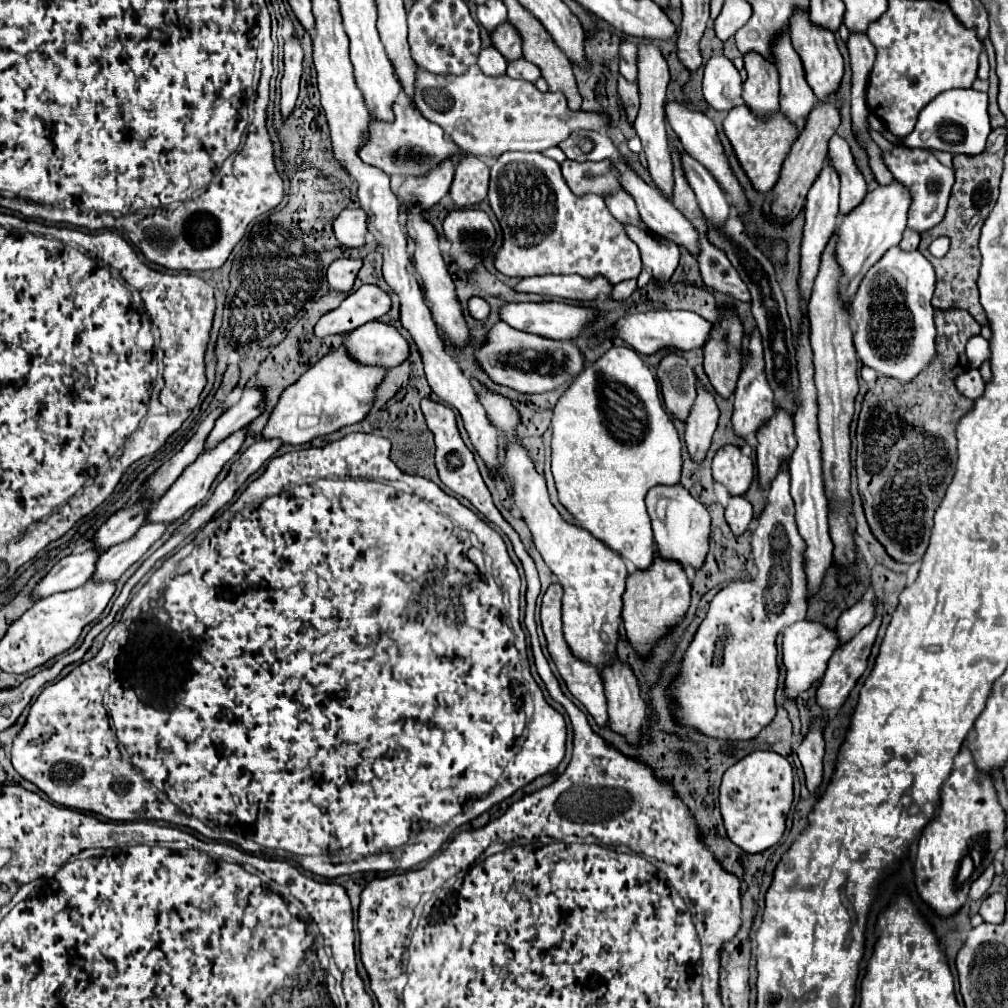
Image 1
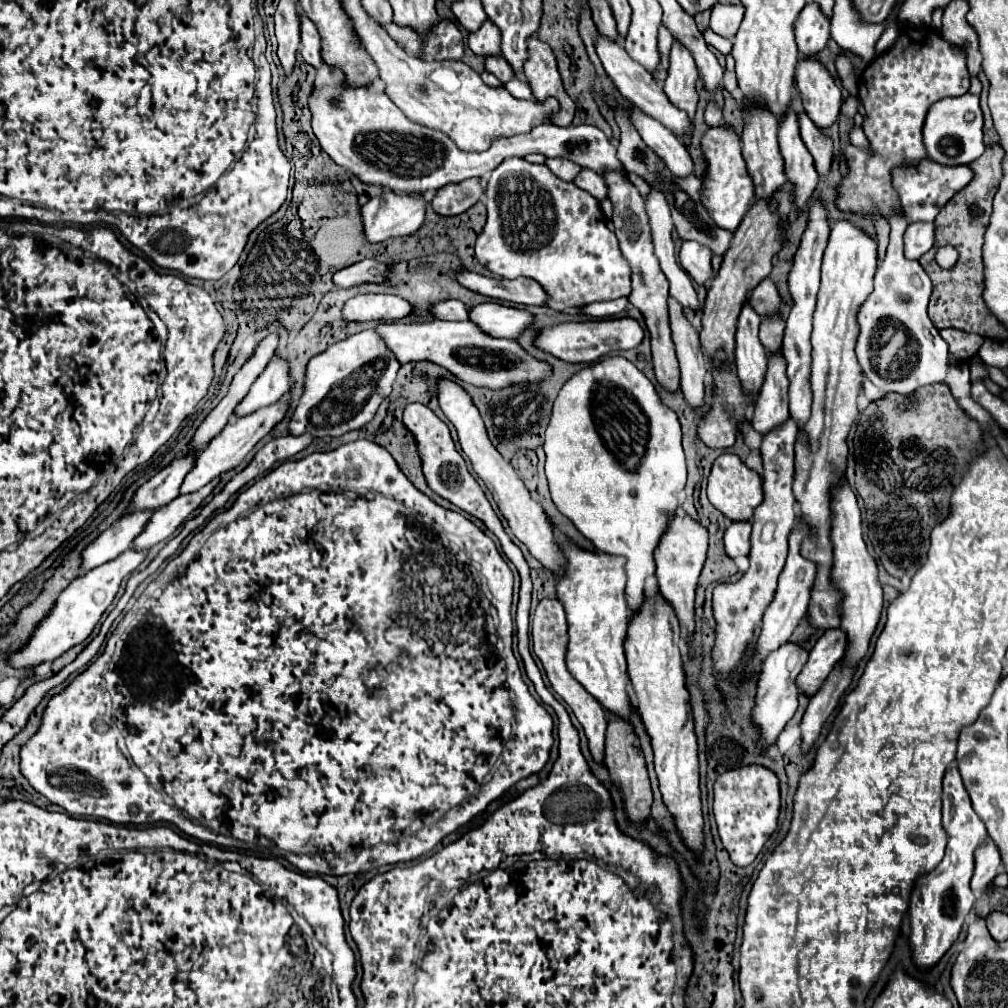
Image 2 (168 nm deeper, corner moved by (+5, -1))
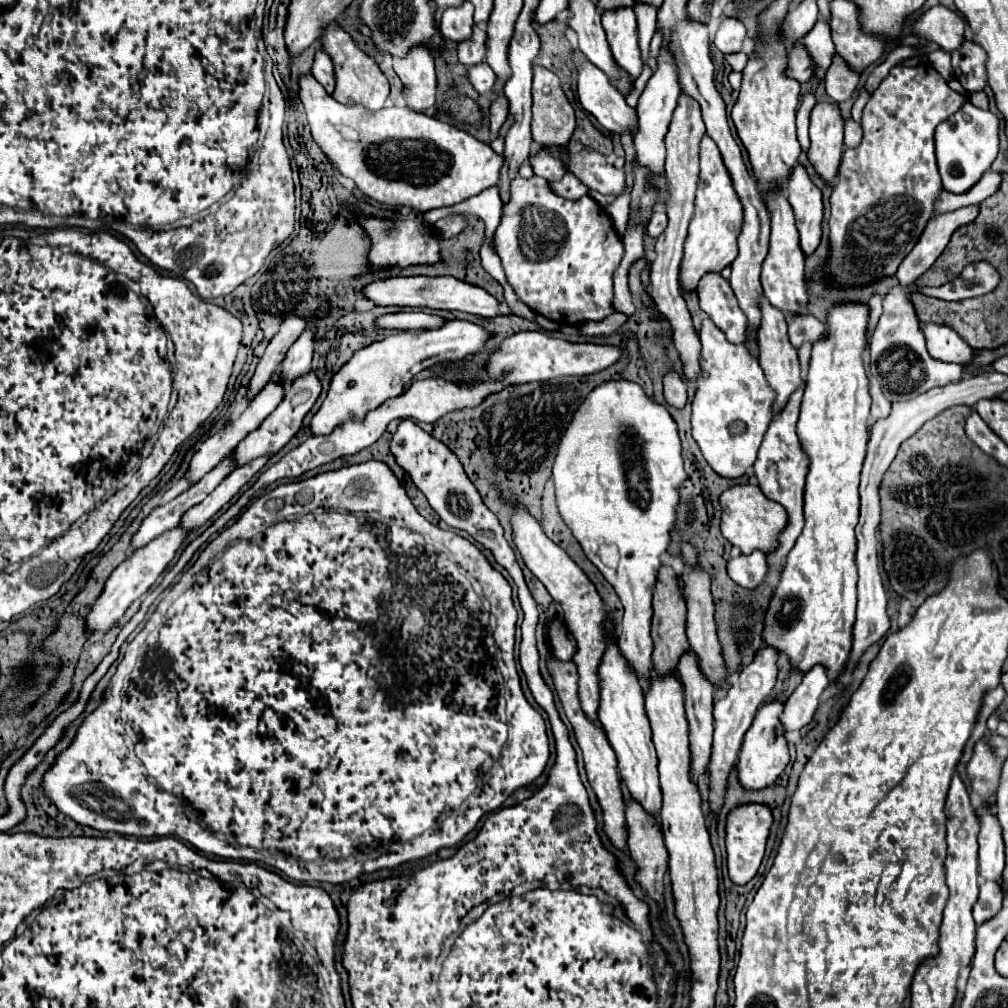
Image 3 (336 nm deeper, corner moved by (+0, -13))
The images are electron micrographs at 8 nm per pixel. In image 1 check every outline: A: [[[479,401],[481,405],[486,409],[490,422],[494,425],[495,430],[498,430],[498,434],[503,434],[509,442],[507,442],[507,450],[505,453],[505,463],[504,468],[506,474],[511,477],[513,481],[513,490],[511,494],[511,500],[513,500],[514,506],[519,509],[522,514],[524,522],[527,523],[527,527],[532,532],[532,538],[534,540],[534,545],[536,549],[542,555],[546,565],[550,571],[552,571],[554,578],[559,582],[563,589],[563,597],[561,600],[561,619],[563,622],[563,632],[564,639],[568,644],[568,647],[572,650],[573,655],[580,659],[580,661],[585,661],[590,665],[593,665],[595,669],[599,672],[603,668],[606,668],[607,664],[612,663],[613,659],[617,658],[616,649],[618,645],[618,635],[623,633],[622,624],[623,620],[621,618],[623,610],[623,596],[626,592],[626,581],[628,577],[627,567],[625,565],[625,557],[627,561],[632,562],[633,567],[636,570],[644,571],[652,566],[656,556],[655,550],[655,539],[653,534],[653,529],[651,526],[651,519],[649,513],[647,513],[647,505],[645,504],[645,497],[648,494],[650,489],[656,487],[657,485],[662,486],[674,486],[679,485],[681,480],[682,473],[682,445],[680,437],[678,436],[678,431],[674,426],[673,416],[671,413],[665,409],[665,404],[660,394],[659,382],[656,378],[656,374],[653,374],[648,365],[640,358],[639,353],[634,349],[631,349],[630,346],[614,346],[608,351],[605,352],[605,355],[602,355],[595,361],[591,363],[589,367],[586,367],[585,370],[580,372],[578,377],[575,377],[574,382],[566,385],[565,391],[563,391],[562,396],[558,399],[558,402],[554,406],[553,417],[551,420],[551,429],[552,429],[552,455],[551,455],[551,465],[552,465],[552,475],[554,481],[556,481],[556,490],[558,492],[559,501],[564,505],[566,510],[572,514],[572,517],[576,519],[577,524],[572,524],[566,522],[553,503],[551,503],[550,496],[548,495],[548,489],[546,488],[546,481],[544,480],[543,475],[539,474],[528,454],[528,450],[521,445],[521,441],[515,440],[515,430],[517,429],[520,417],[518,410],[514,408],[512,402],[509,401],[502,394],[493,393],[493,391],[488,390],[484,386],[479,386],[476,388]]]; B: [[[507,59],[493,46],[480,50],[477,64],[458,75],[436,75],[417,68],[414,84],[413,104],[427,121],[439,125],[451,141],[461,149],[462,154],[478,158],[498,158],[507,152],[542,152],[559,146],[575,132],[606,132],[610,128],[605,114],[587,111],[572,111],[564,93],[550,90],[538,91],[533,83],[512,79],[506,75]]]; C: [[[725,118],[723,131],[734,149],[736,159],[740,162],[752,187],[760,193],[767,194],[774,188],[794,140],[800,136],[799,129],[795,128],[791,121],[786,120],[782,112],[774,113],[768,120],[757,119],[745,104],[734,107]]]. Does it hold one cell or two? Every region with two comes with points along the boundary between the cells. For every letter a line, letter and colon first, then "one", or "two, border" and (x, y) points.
A: two, border (576, 525), (585, 528), (622, 556)
B: two, border (477, 63), (477, 66), (485, 74), (492, 76), (505, 75)
C: one

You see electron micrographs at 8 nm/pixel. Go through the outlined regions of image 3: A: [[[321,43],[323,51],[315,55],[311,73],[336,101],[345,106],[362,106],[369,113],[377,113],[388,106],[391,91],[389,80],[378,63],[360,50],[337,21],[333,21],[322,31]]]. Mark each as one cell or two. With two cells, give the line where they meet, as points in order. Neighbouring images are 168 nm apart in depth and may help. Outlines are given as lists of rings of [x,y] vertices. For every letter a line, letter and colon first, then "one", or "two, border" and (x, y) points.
A: two, border (323, 51), (328, 54), (334, 70), (335, 85), (333, 92), (330, 94)

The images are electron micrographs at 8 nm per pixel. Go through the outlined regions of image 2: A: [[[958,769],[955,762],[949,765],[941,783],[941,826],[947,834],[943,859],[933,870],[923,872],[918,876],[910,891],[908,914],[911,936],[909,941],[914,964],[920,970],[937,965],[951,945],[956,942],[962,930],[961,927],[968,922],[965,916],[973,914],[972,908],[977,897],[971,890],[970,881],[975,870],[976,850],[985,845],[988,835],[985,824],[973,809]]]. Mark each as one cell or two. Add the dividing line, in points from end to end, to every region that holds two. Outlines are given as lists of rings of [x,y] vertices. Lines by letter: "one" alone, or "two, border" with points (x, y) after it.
A: one

